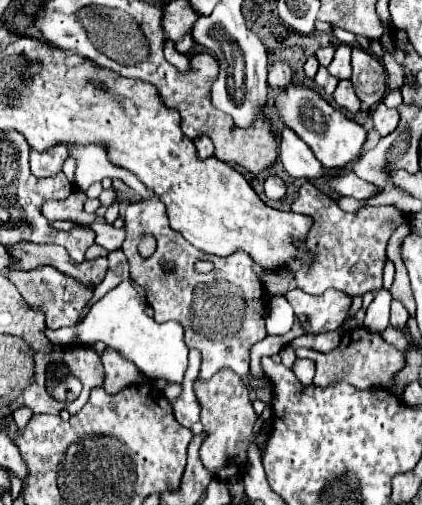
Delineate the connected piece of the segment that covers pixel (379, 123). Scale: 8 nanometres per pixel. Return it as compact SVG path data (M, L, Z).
M380 103L380 105L376 107L374 115L372 115L374 131L376 131L380 137L390 135L390 133L396 129L398 119L400 119L400 115L398 115L398 111L396 111L396 109L388 109L384 103Z

